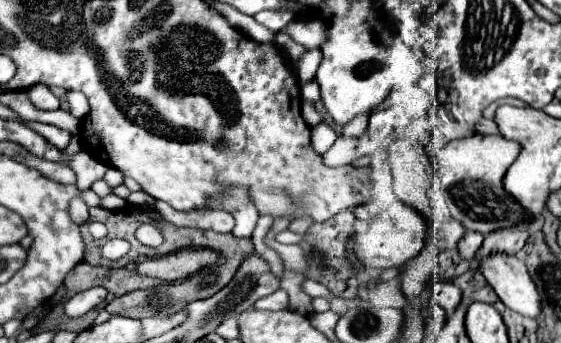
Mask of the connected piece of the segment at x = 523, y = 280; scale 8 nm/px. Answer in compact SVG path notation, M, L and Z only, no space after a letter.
M490 254L478 268L504 306L526 318L540 316L542 298L524 262L512 254Z

